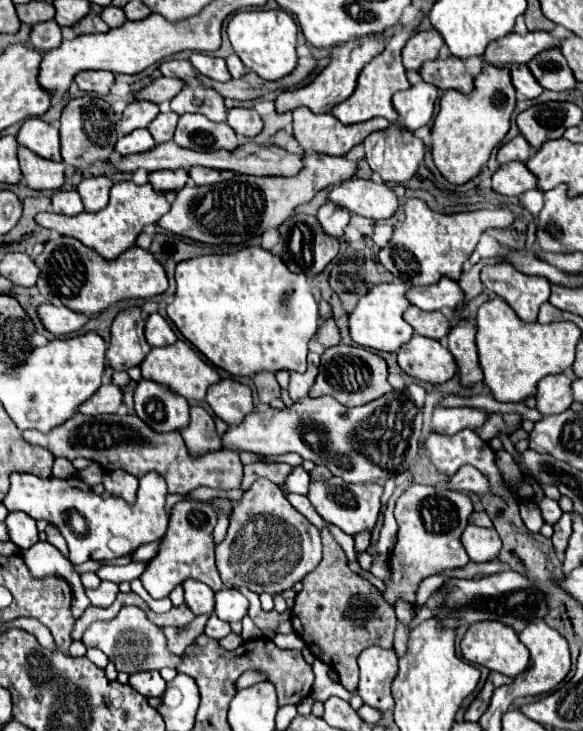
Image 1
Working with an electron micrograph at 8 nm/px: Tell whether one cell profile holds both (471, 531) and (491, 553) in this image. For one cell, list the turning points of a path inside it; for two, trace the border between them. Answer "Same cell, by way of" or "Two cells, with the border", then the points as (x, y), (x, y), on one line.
Same cell, by way of (476, 546)

